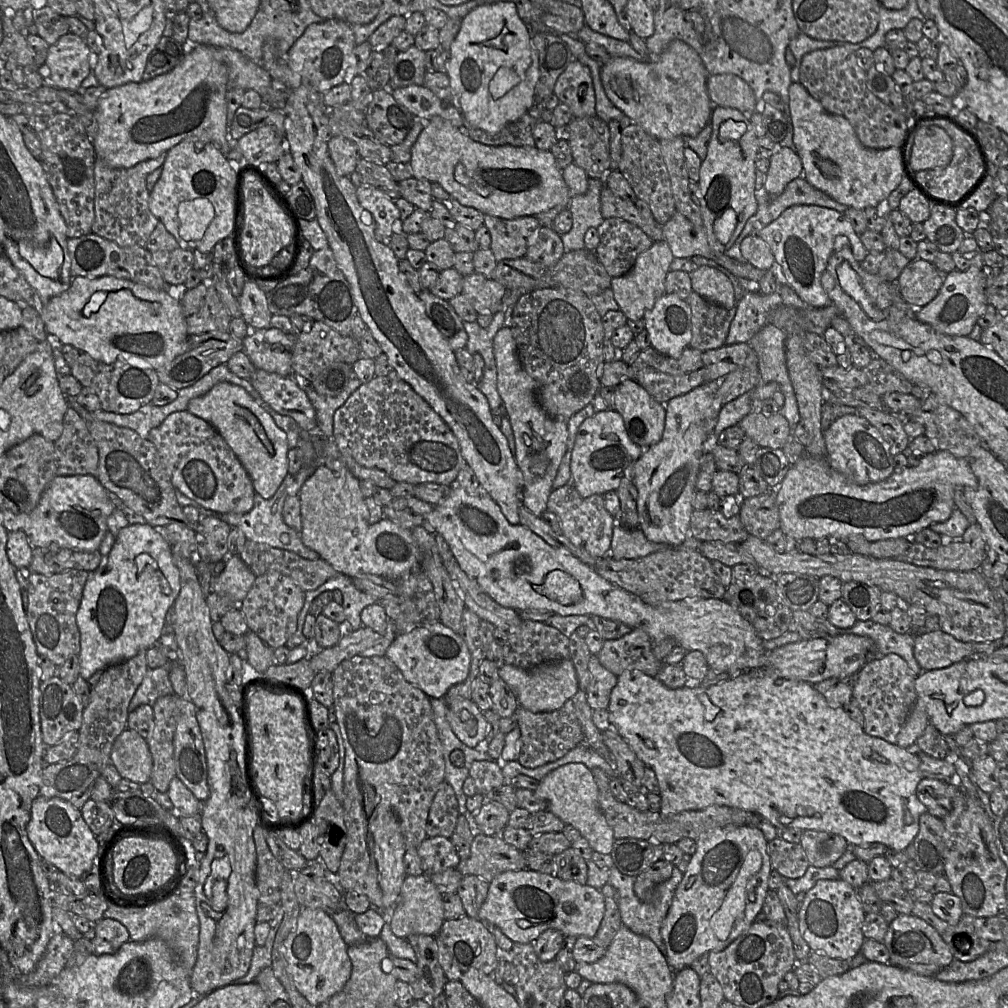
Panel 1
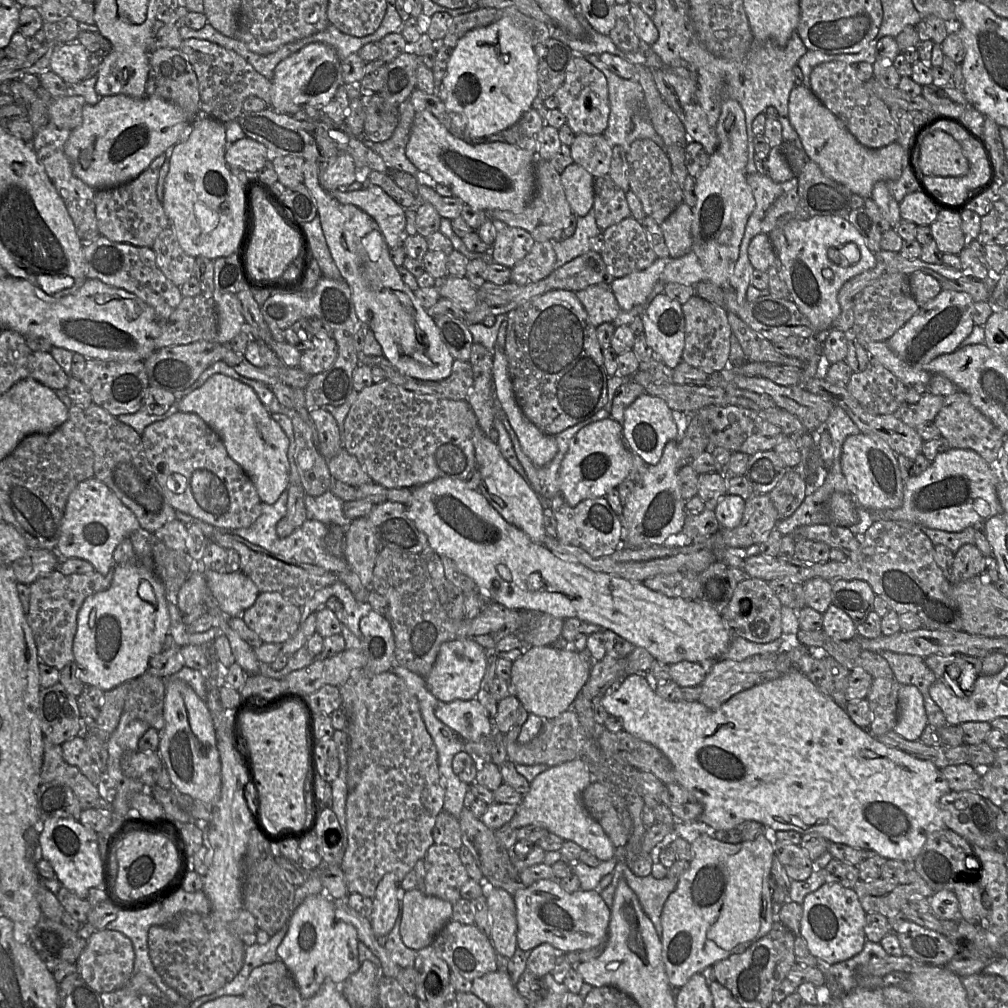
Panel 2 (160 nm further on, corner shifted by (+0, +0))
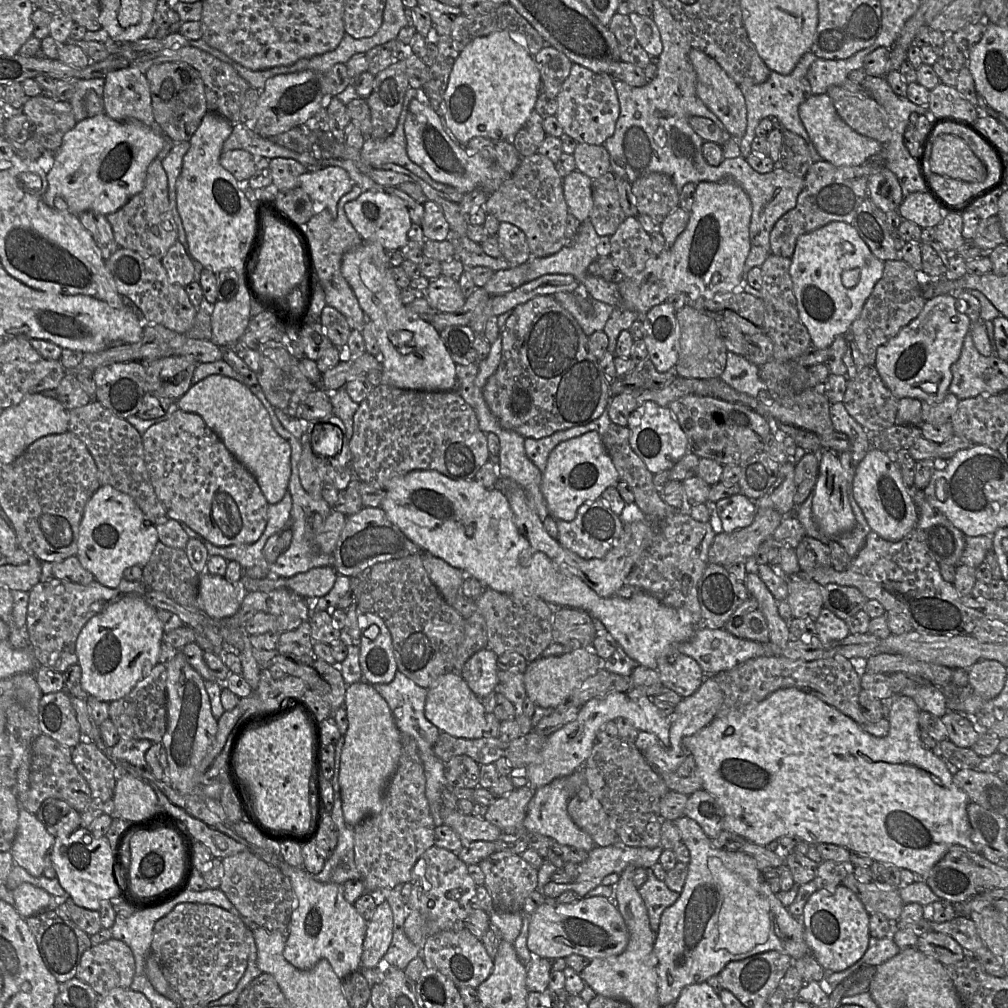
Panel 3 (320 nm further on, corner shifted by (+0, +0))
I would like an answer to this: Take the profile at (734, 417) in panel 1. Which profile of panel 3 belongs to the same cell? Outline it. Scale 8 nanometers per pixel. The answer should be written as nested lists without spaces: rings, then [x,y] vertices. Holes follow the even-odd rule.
[[[727,351],[726,366],[720,379],[736,391],[752,397],[757,397],[761,390],[767,389],[767,384],[760,377],[759,366],[731,351]]]

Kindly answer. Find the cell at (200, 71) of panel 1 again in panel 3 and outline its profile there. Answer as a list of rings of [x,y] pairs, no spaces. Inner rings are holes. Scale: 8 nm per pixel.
[[[106,113],[77,122],[50,161],[44,202],[75,215],[88,210],[103,215],[117,211],[142,190],[148,166],[162,150],[165,138],[157,128],[136,120],[117,121]]]

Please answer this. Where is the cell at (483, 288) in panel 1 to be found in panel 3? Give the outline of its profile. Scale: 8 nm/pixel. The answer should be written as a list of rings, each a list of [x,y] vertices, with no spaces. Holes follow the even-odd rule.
[[[444,275],[430,281],[424,296],[429,305],[439,312],[458,311],[466,302],[458,281]]]

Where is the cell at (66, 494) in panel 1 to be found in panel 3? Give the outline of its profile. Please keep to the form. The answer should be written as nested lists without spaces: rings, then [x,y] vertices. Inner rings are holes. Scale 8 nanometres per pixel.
[[[100,485],[85,505],[76,556],[95,581],[115,588],[127,568],[134,565],[144,567],[148,563],[158,541],[156,526],[145,518],[132,497],[110,485]]]

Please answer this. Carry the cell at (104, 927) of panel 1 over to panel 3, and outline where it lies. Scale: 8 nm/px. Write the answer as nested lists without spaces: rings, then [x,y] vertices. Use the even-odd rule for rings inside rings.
[[[111,938],[92,945],[83,953],[75,977],[90,985],[101,996],[116,987],[130,988],[134,974],[135,959],[131,948],[119,939]]]

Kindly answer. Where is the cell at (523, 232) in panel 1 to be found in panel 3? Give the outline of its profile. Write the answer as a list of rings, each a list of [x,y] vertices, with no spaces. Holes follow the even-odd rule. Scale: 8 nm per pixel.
[[[500,222],[497,234],[501,257],[509,262],[510,267],[527,263],[531,252],[527,238],[522,230],[508,222]]]

